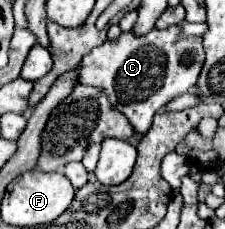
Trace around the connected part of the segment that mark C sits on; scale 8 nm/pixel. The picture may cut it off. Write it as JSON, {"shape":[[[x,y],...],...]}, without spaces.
{"shape":[[[179,26],[165,30],[153,28],[141,38],[133,36],[131,32],[121,32],[117,40],[107,40],[81,60],[79,82],[101,86],[107,92],[109,102],[129,118],[135,132],[145,134],[159,108],[195,86],[205,62],[201,38],[193,36],[179,40],[177,34]]]}

